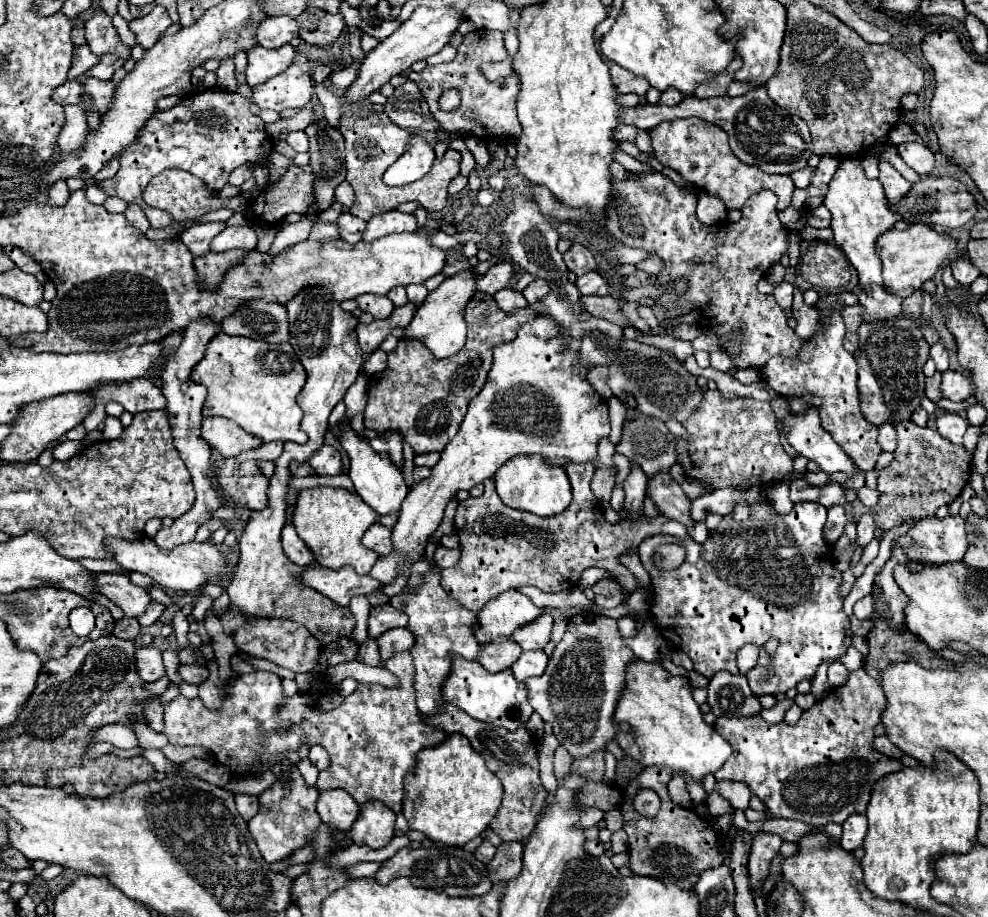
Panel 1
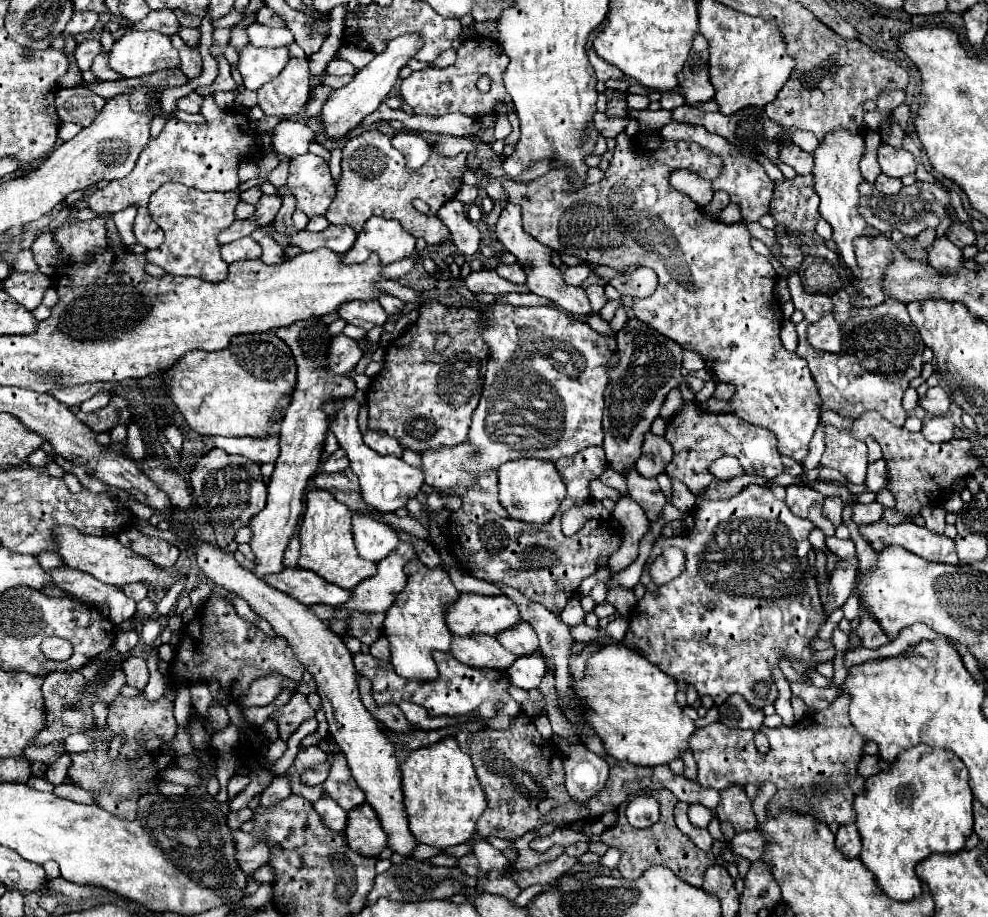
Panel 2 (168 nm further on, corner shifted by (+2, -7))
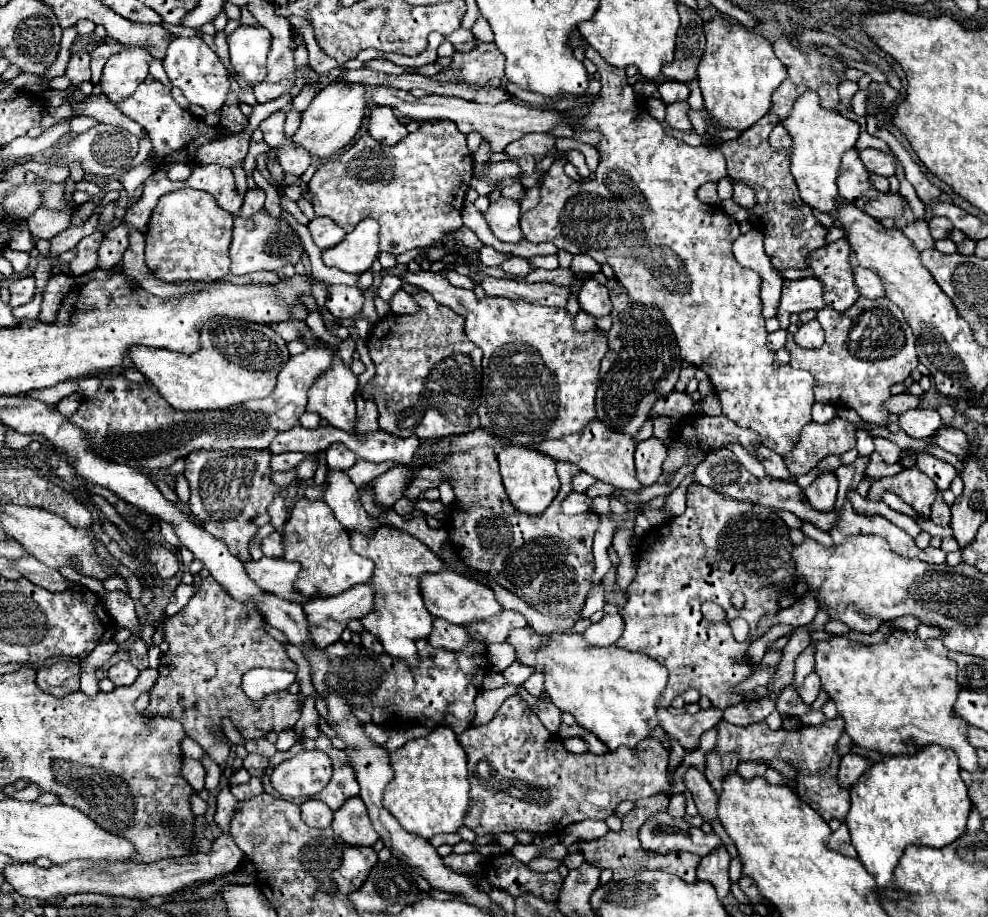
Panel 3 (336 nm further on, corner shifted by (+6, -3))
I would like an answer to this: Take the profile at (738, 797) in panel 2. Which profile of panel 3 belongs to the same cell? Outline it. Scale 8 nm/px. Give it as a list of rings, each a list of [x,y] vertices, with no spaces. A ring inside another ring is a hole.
[[[714,749],[706,753],[704,775],[706,775],[706,779],[710,781],[710,785],[714,787],[716,793],[720,793],[724,777],[728,773],[734,773],[738,763],[740,763],[740,757],[736,753],[726,753],[726,757],[718,757],[718,753],[714,753]]]

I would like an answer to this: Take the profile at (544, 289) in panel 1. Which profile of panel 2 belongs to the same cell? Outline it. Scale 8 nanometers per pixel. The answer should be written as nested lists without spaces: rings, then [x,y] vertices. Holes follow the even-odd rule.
[[[578,265],[578,267],[568,267],[566,269],[566,273],[564,273],[564,281],[568,283],[568,285],[582,285],[582,281],[588,277],[588,273],[590,273],[590,267],[586,267],[586,265]]]

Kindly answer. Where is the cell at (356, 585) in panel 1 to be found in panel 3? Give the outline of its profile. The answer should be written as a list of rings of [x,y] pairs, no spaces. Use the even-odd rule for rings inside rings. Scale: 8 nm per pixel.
[[[262,557],[260,561],[244,563],[244,569],[246,569],[248,577],[254,579],[262,591],[274,593],[278,597],[286,597],[286,601],[298,601],[300,605],[304,605],[308,601],[308,597],[302,597],[292,587],[294,579],[300,571],[300,567],[296,563],[288,563],[286,559]]]

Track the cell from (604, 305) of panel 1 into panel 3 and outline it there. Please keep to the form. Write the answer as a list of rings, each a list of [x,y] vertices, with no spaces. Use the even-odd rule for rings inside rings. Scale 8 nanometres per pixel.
[[[506,197],[496,199],[494,203],[490,203],[488,211],[484,213],[484,219],[500,241],[518,243],[522,239],[522,231],[520,231],[520,223],[518,223],[518,219],[520,219],[518,201],[512,201]]]

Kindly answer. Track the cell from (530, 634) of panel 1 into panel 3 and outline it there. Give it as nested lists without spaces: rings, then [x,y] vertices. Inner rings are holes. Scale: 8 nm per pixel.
[[[502,611],[492,621],[474,621],[474,625],[464,625],[464,627],[470,629],[470,633],[474,633],[476,641],[498,639],[498,641],[486,641],[486,643],[506,643],[510,631],[516,627],[524,627],[524,625],[526,625],[524,615],[516,611]]]

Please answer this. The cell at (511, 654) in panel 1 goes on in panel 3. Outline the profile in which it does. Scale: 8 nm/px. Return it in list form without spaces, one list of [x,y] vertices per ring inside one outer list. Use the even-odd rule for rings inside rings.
[[[434,619],[434,633],[430,633],[428,643],[450,651],[460,651],[466,643],[474,643],[474,639],[468,635],[464,627],[450,625],[448,621],[442,621],[442,619]]]

